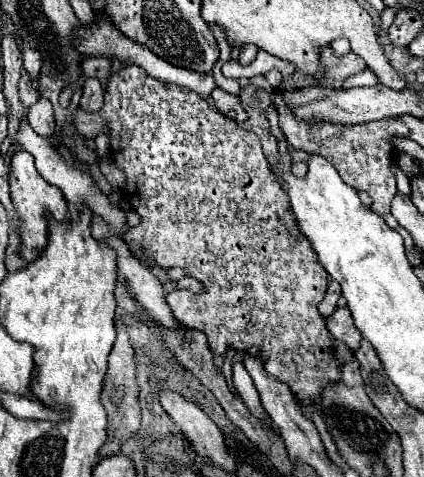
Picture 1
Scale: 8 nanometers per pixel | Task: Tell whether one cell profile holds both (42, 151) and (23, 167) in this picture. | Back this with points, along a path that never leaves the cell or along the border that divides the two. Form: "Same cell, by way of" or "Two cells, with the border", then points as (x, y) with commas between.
Two cells, with the border (20, 148), (31, 153), (34, 157), (35, 167), (41, 174), (41, 177), (47, 183), (58, 187), (68, 202)

